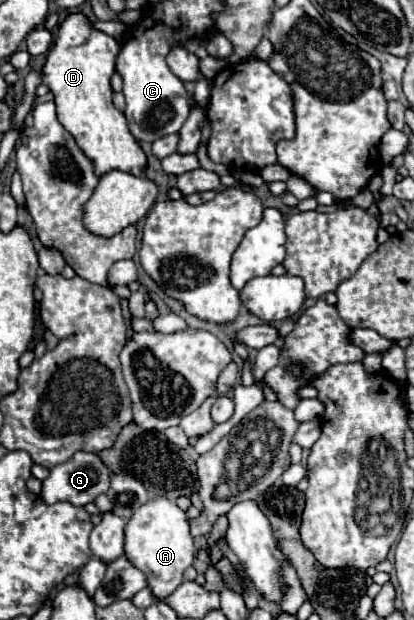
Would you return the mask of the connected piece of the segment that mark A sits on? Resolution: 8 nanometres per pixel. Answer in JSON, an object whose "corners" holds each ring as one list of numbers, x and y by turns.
{"corners":[[167,498,141,506,125,528,125,556,147,576,147,586,157,600,173,594,183,582,183,572,195,560,195,546,189,534,187,514,177,504,171,504]]}

